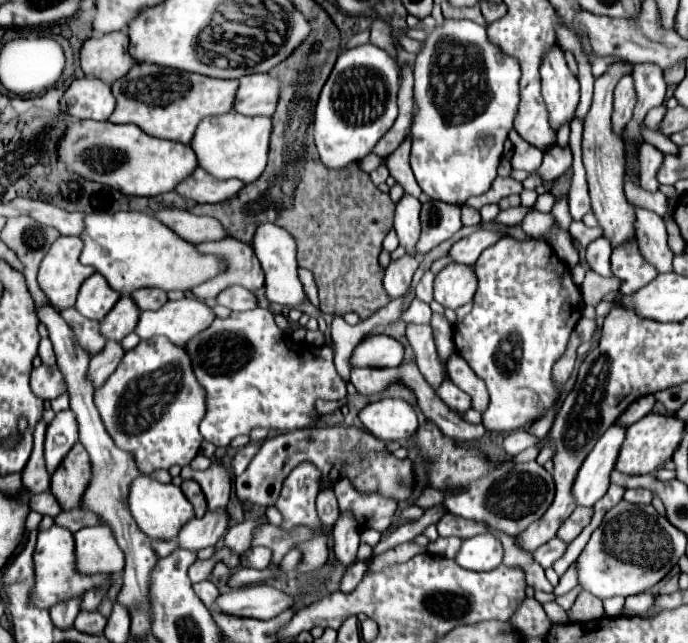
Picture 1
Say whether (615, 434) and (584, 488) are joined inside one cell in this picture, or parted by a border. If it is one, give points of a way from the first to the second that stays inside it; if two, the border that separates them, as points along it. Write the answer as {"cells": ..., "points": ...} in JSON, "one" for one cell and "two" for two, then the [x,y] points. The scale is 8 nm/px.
{"cells":"one","points":[[597,449]]}

